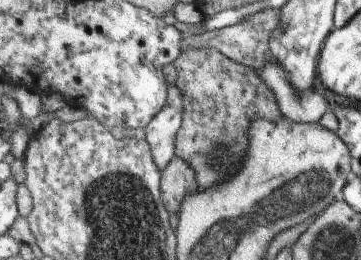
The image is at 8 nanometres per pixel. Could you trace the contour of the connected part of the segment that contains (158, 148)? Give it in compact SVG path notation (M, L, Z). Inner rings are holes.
M172 85L169 87L166 106L145 128L146 141L150 143L154 163L158 165L161 174L175 159L176 137L182 127L183 116L182 91Z

